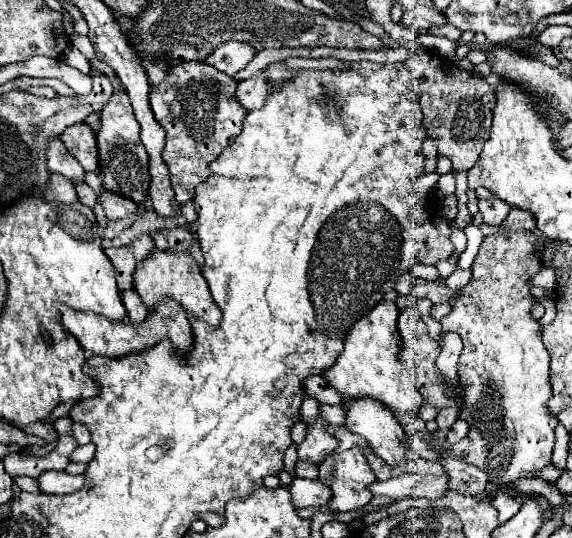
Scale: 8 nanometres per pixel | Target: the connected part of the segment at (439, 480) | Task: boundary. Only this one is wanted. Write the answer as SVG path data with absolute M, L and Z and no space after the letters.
M401 474L389 478L385 482L375 480L369 486L373 496L387 496L393 502L403 498L429 498L437 500L447 490L447 474L431 476L431 474Z

